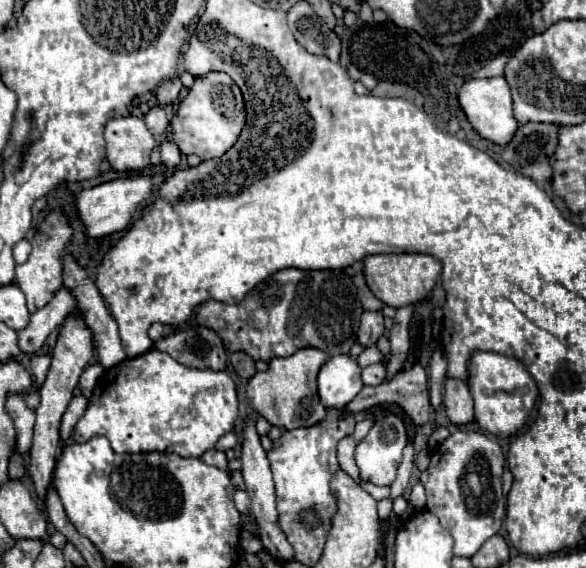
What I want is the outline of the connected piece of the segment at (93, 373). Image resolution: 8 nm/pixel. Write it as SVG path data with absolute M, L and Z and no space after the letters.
M95 363L95 365L89 365L83 373L81 373L81 379L79 379L79 389L81 389L81 393L89 399L91 397L91 393L93 393L93 387L95 387L95 383L97 383L97 379L103 375L103 365L99 365L99 363Z

